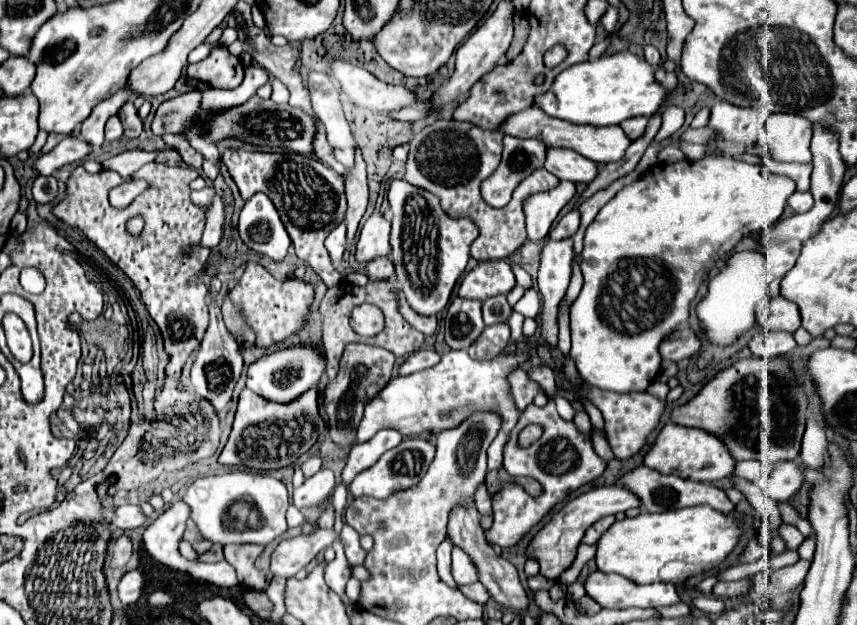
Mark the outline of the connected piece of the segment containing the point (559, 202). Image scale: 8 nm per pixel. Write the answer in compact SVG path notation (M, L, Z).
M559 182L555 188L547 192L535 192L523 200L523 212L527 222L529 240L539 242L545 240L549 234L551 224L555 222L557 214L571 202L575 196L575 182Z

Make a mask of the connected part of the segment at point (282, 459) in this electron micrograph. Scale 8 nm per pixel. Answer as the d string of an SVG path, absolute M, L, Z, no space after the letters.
M245 388L239 396L239 406L235 412L235 422L229 434L229 440L219 454L219 464L225 466L241 466L245 470L259 470L271 472L277 468L285 468L293 464L301 454L305 454L319 436L319 406L317 406L319 392L311 388L299 396L299 400L291 404L271 404L261 396L255 396L249 388Z

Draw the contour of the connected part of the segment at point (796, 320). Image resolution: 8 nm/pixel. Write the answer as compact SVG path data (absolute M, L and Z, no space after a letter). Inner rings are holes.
M783 296L771 298L771 312L769 312L767 330L771 330L771 332L783 330L783 332L793 334L799 326L801 326L801 316L799 316L797 304L783 298Z

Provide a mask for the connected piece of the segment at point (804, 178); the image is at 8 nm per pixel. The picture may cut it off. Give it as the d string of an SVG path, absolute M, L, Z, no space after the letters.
M763 156L761 163L765 164L775 174L787 174L787 176L791 176L797 182L797 190L799 192L807 192L809 190L809 176L811 176L811 170L813 170L811 164L779 162L779 160L773 160L770 156Z

